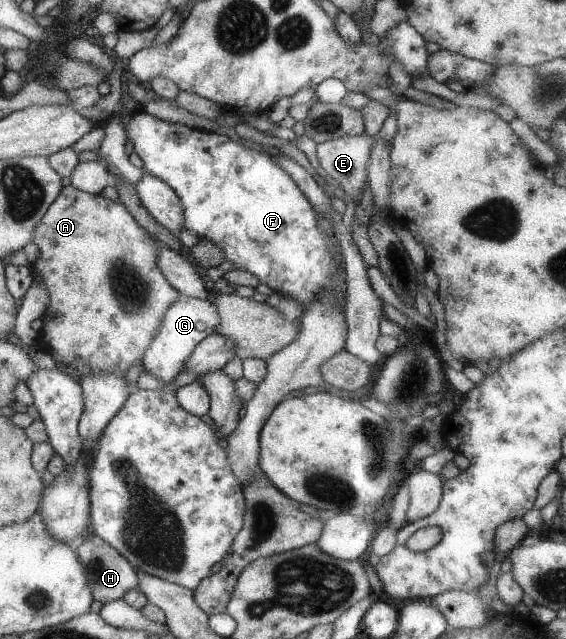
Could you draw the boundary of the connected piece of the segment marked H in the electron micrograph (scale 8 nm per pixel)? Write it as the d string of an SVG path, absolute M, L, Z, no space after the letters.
M88 535L74 545L78 561L86 572L87 584L93 592L93 598L106 604L108 602L123 599L129 591L138 589L136 570L130 562L117 552L108 542L95 535Z

